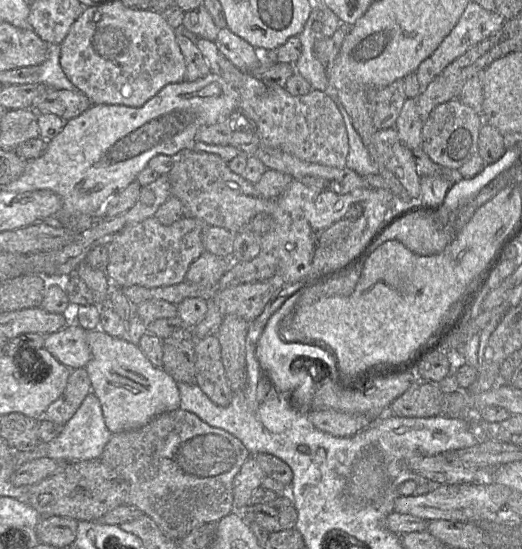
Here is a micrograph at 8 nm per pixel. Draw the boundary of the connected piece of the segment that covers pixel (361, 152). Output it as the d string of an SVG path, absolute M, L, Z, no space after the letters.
M328 85L324 92L335 102L345 123L349 141L349 153L346 167L354 170L361 177L370 174L378 174L379 168L371 158L368 148L365 146L361 136L354 128L351 117L339 100L337 91L331 85Z

